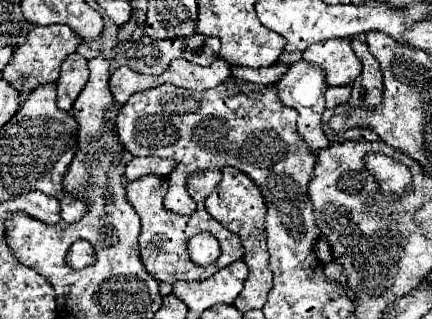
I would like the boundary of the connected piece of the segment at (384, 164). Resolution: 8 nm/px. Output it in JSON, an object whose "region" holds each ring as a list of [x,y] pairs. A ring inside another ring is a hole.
{"region":[[[369,154],[365,164],[385,194],[401,194],[411,184],[411,172],[385,154]]]}

